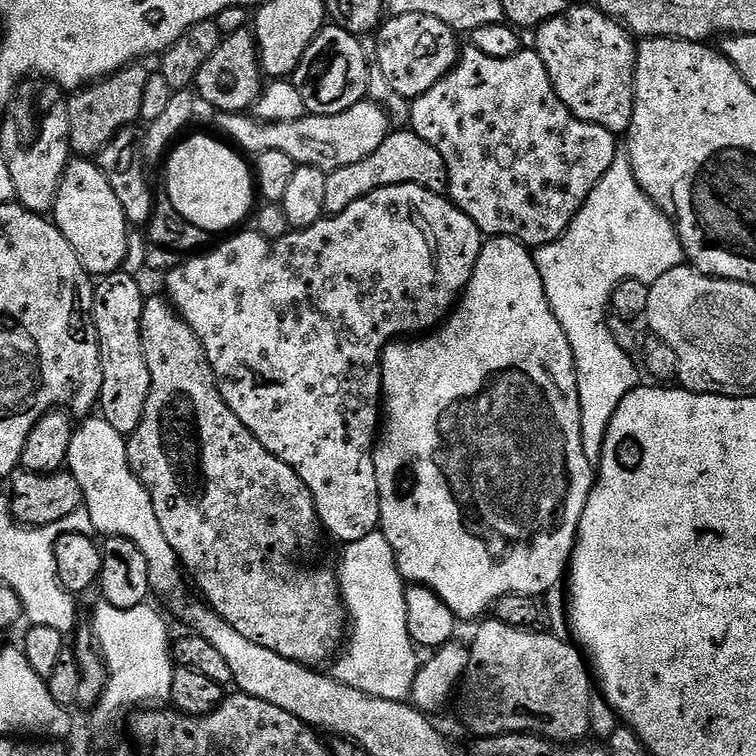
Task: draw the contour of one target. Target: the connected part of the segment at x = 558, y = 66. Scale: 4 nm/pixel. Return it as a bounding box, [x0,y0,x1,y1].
[534,6,637,134]

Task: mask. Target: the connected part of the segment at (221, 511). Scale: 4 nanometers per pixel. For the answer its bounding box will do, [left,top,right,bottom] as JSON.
[127,295,350,666]

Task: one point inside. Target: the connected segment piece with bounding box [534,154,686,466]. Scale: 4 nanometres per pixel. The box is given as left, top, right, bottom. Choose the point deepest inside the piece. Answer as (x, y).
(618, 234)

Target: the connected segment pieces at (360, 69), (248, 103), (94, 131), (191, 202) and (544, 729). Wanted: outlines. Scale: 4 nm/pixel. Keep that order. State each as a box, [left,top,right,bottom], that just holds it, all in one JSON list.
[[294,26,368,116],[194,28,262,113],[67,62,149,158],[166,136,254,234],[458,619,594,742]]

